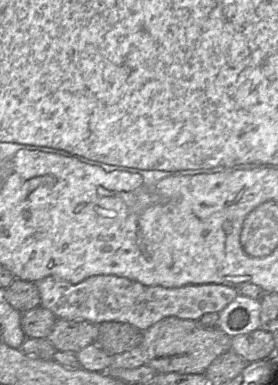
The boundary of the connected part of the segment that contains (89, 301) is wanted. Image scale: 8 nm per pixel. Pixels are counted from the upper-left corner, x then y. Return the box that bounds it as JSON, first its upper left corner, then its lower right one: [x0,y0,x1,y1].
[33,275,239,331]

